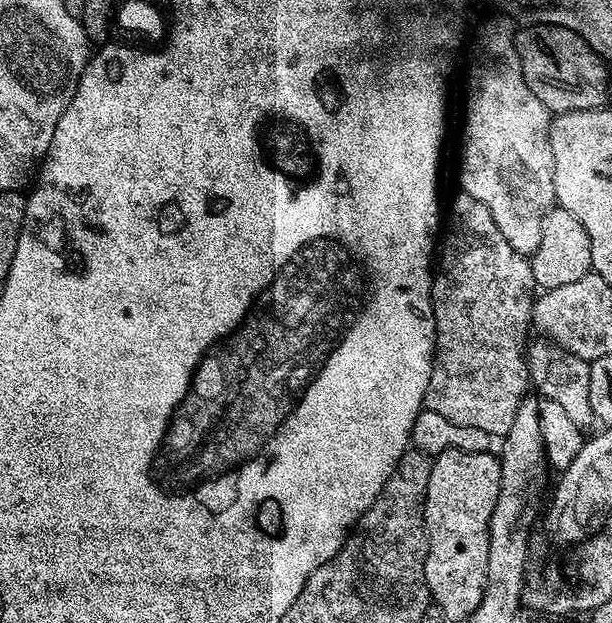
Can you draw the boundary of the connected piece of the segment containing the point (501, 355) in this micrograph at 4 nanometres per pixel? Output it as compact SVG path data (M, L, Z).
M455 194L450 202L450 223L444 226L446 239L440 242L442 259L439 262L437 259L430 283L430 303L434 309L434 367L424 406L432 412L440 412L440 416L452 420L452 424L480 428L488 432L491 439L502 440L508 428L512 428L516 408L527 397L531 385L526 352L532 331L536 287L530 258L516 252L516 248L504 240L504 232L496 228L488 204L480 204L476 196Z

